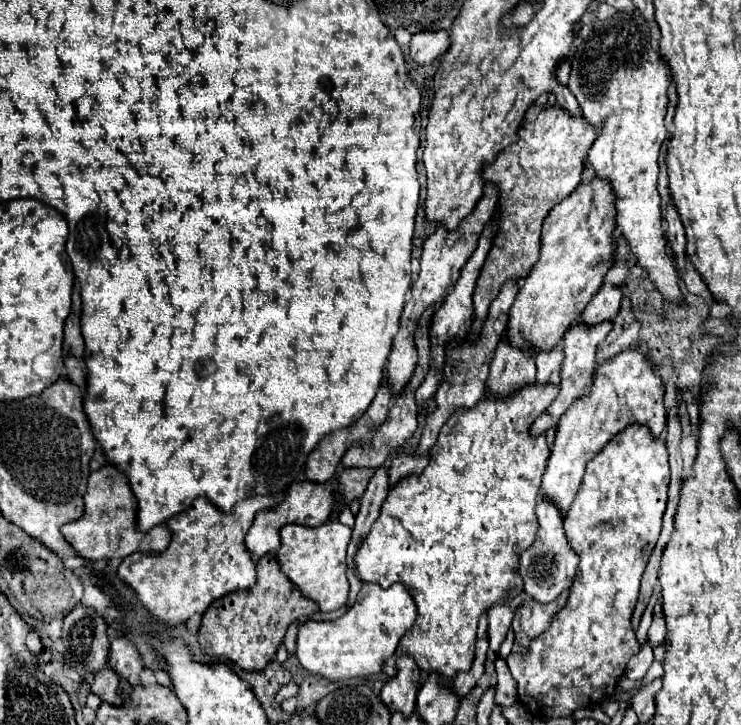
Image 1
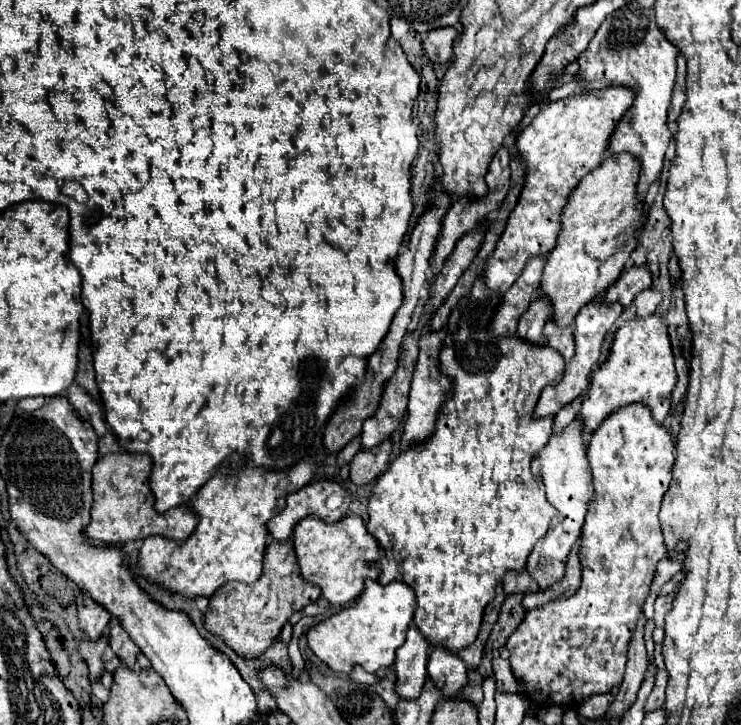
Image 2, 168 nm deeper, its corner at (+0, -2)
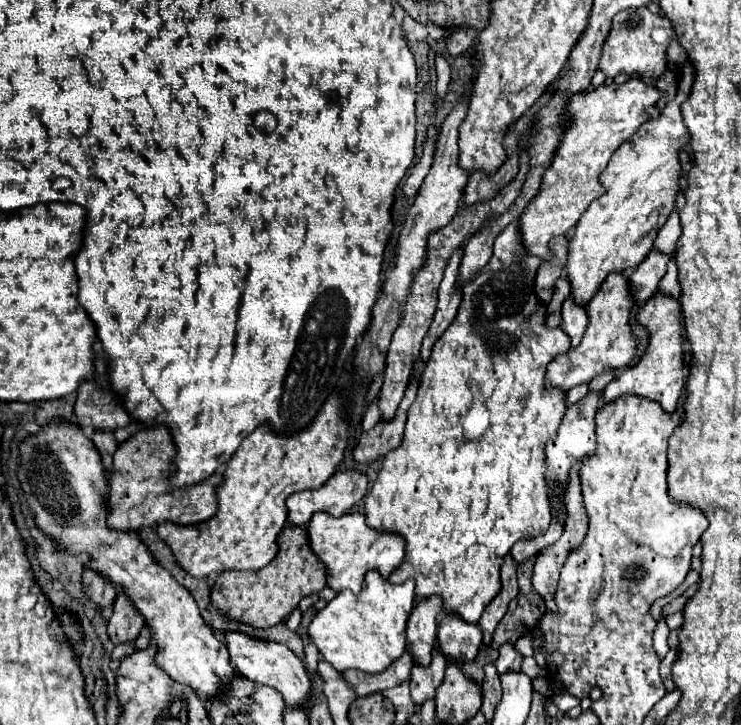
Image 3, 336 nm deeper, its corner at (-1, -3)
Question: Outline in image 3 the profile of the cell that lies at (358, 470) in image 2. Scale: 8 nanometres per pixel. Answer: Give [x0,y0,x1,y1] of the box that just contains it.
[355,373,419,463]

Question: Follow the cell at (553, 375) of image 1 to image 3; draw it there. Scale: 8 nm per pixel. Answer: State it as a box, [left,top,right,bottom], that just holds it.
[563,295,587,347]

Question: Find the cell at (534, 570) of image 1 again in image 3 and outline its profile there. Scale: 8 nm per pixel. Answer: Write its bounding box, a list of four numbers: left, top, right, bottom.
[545,391,601,489]

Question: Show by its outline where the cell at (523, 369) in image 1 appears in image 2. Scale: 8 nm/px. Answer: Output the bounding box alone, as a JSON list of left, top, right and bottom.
[516,296,550,346]

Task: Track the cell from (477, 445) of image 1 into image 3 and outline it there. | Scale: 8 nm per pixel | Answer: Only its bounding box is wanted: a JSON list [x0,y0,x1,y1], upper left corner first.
[365,219,571,623]

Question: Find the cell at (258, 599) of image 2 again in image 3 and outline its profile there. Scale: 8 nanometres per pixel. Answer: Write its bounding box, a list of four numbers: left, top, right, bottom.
[211,525,327,627]

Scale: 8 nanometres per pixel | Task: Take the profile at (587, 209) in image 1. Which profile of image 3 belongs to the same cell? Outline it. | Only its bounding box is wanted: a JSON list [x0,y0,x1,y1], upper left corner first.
[567,61,693,305]

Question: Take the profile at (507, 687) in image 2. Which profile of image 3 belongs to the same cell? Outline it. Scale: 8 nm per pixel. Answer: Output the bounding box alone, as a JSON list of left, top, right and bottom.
[495,643,523,673]

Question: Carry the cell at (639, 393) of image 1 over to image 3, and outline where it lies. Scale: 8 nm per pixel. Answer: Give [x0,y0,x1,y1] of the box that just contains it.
[603,293,685,413]

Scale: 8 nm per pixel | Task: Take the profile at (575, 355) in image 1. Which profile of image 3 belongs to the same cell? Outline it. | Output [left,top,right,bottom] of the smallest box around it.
[547,273,637,391]

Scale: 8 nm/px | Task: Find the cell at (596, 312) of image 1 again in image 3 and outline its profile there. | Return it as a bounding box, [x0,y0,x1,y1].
[629,249,673,303]

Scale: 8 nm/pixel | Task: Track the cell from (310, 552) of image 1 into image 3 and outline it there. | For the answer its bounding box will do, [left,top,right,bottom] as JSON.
[307,513,405,593]

